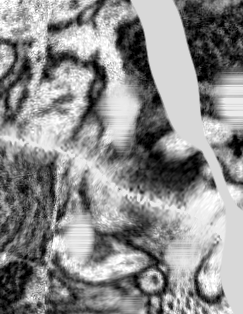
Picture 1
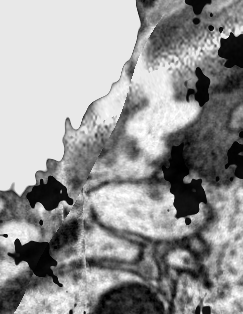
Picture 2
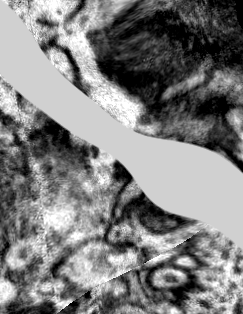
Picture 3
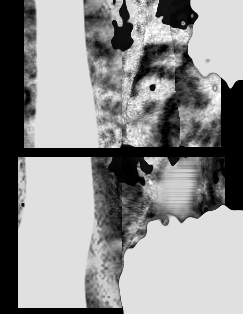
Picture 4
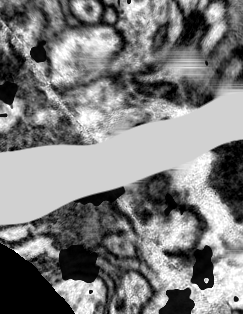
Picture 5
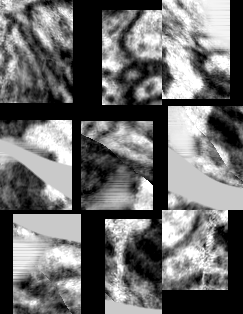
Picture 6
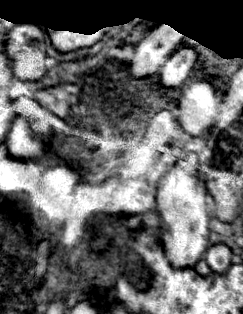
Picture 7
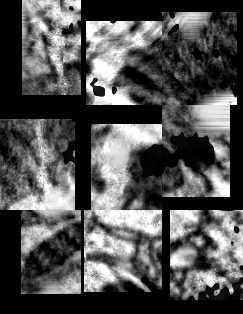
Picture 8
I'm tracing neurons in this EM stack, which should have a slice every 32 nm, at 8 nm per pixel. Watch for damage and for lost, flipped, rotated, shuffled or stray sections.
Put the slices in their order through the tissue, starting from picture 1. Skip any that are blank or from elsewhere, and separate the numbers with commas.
1, 4, 5, 3, 7, 8, 2, 6

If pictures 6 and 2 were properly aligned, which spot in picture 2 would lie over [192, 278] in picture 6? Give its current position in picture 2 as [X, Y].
[96, 259]

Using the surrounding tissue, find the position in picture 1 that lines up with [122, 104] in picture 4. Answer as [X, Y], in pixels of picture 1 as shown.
[28, 89]

